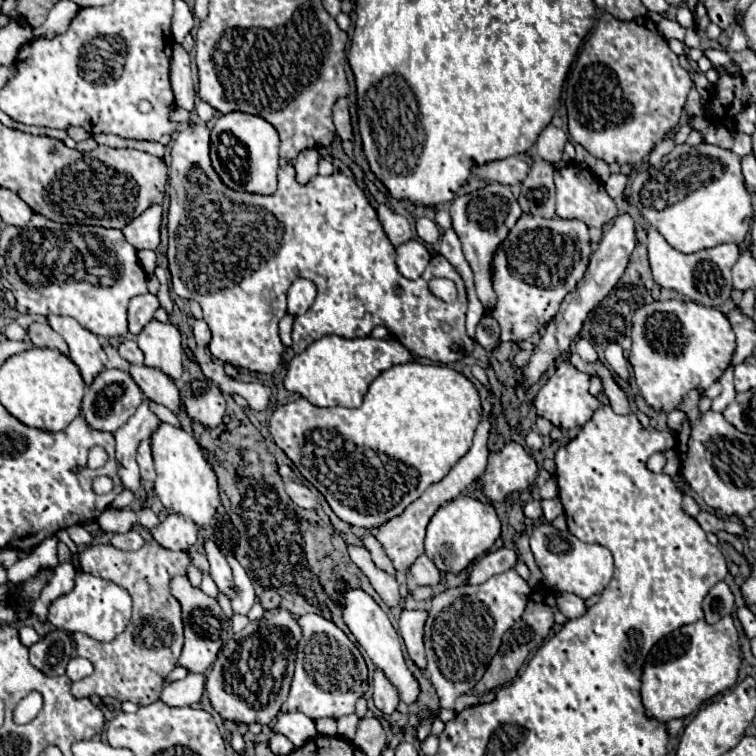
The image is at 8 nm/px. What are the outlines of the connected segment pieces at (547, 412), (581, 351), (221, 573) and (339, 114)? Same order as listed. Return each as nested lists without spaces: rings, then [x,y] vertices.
[[[562,359],[554,373],[550,375],[550,379],[540,387],[538,395],[534,397],[532,405],[536,407],[536,413],[540,417],[546,417],[552,425],[560,427],[560,429],[574,429],[574,427],[582,427],[586,425],[594,411],[598,409],[598,397],[590,395],[588,391],[588,383],[590,383],[590,375],[578,371],[570,359]]]
[[[578,337],[578,339],[576,339],[576,351],[578,351],[578,355],[580,355],[582,359],[586,359],[586,361],[596,361],[596,359],[598,359],[598,353],[594,351],[590,339],[586,339],[586,337]]]
[[[206,541],[204,543],[204,551],[206,551],[206,557],[210,561],[210,575],[214,579],[214,583],[218,585],[218,589],[228,597],[228,599],[234,599],[238,595],[238,589],[234,585],[234,579],[232,579],[232,569],[226,561],[226,557],[220,553],[220,549],[216,547],[216,543],[212,541]]]
[[[340,99],[334,105],[334,125],[336,125],[336,133],[340,135],[342,141],[354,141],[352,121],[350,121],[350,107],[348,107],[346,99]]]

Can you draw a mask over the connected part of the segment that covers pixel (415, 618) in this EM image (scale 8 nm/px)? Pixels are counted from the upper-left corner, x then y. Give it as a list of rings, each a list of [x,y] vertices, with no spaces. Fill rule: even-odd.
[[[404,609],[398,621],[400,635],[406,643],[406,653],[414,661],[418,669],[426,669],[426,655],[424,655],[424,625],[426,622],[426,611],[408,611]]]

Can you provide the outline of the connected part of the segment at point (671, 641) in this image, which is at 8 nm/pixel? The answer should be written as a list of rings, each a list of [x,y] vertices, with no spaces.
[[[730,615],[722,617],[716,625],[708,625],[704,619],[700,619],[672,631],[650,649],[642,667],[640,693],[646,717],[668,723],[670,719],[684,719],[696,713],[702,703],[736,685],[740,667],[742,653],[738,631]]]

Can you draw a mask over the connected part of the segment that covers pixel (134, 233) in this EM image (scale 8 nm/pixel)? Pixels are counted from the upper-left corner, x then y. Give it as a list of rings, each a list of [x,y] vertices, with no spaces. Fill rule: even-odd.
[[[150,205],[136,221],[128,223],[122,231],[124,237],[136,249],[158,249],[160,245],[160,223],[162,223],[162,205]]]

